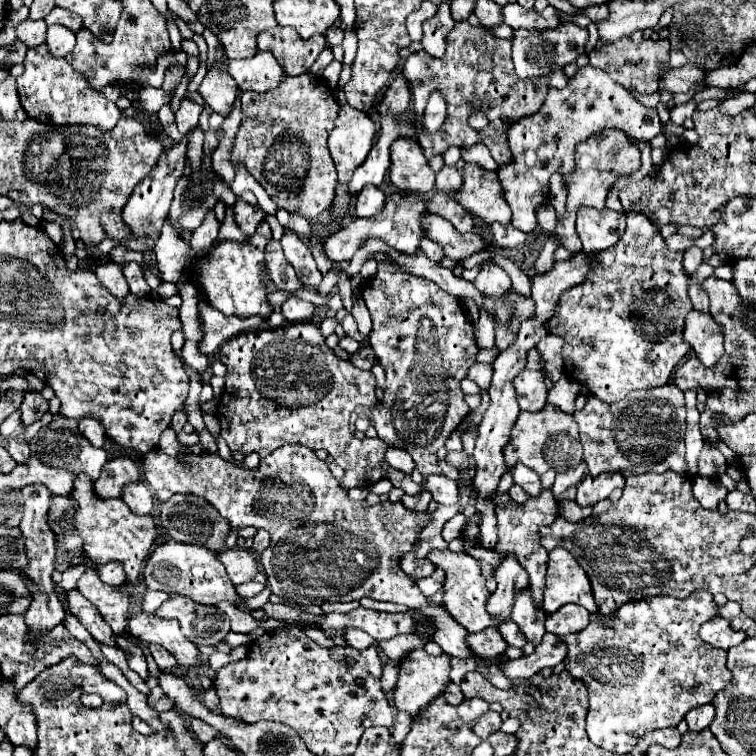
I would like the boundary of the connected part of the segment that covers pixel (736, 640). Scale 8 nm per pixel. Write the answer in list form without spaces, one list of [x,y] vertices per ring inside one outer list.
[[[716,618],[716,620],[710,620],[706,622],[702,628],[700,628],[700,638],[716,648],[732,648],[732,646],[738,646],[746,634],[744,632],[736,632],[734,628],[730,628],[730,622],[724,620],[724,618]]]

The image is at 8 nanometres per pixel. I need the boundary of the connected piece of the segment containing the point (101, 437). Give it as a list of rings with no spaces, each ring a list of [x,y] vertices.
[[[82,418],[82,420],[78,420],[78,428],[82,428],[82,436],[86,436],[86,440],[90,440],[90,444],[94,444],[96,448],[104,446],[106,434],[104,434],[102,424],[98,424],[98,420]]]

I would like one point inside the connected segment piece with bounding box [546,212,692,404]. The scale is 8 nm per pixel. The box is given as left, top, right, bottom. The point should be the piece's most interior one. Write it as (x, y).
(611, 349)

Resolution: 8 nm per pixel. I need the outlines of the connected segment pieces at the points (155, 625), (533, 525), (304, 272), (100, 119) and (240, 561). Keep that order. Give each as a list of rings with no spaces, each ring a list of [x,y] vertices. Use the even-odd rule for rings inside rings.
[[[140,612],[128,620],[128,630],[134,638],[140,638],[144,642],[154,642],[166,648],[178,660],[178,666],[186,670],[202,664],[198,646],[184,638],[176,620],[160,620],[152,614]]]
[[[544,490],[538,498],[530,498],[524,504],[516,504],[510,500],[508,494],[494,494],[494,500],[490,500],[496,510],[498,518],[498,544],[494,546],[494,552],[502,554],[502,558],[508,558],[510,554],[516,556],[520,566],[528,572],[528,588],[534,592],[534,602],[538,608],[542,606],[542,588],[544,588],[544,576],[546,576],[546,560],[548,552],[540,546],[540,526],[552,524],[556,520],[556,500],[550,490]]]
[[[286,228],[280,244],[284,248],[286,260],[296,268],[304,286],[318,286],[322,282],[322,274],[316,268],[316,262],[314,262],[310,248],[298,238],[298,234],[292,228]]]
[[[40,44],[38,48],[30,48],[26,52],[24,74],[18,76],[18,94],[22,108],[30,114],[30,118],[42,120],[42,124],[52,124],[52,126],[90,124],[96,128],[114,128],[122,116],[116,104],[110,102],[102,92],[90,88],[90,84],[86,84],[86,78],[78,76],[78,72],[74,72],[74,68],[64,58],[50,56],[46,44]]]
[[[240,548],[220,552],[218,560],[224,564],[224,568],[234,584],[248,582],[258,572],[258,564],[256,564],[254,556],[246,550],[240,550]]]

